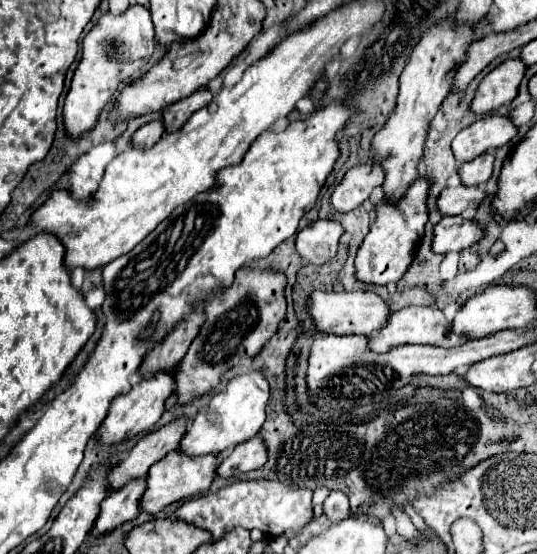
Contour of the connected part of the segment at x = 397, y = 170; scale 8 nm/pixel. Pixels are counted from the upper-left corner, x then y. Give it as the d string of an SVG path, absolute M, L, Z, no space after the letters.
M441 21L435 29L429 29L413 49L413 55L405 71L401 73L401 89L397 105L389 115L385 127L377 131L371 141L371 151L373 151L371 161L381 165L381 169L385 171L385 181L383 181L385 203L397 203L397 199L405 195L409 185L421 177L417 165L419 159L423 157L429 125L437 115L441 101L449 95L453 83L453 71L465 59L465 51L473 39L475 39L475 27L453 25L453 21Z

